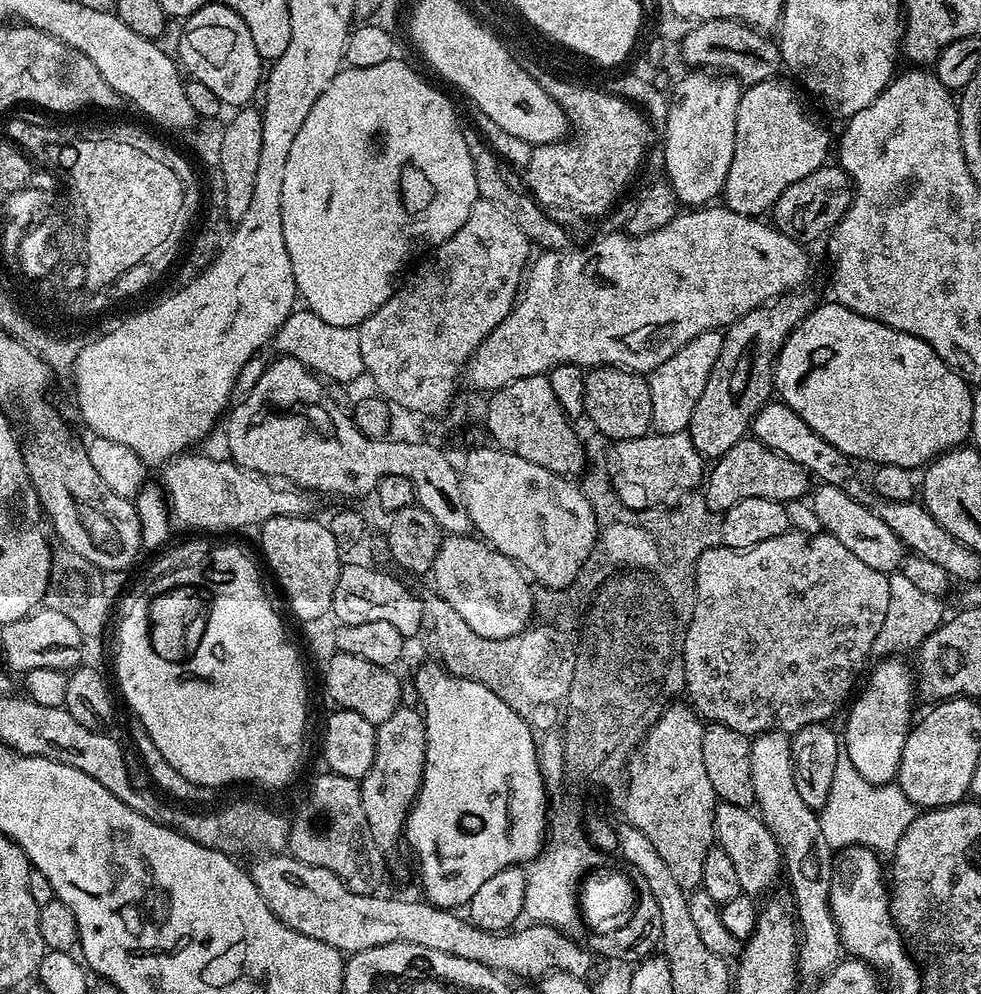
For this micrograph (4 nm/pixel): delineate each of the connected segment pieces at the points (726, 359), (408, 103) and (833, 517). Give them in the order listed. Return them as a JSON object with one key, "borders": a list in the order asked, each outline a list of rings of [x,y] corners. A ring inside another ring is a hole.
{"borders":[[[[797,290],[776,297],[765,307],[750,310],[750,314],[723,329],[724,341],[718,362],[714,362],[714,370],[710,370],[710,378],[706,378],[706,390],[698,397],[686,429],[690,442],[694,442],[701,456],[715,462],[730,446],[749,435],[753,418],[773,399],[772,370],[776,356],[786,338],[808,317],[813,307],[808,290]]],[[[393,58],[390,62],[382,62],[382,66],[366,66],[365,68],[345,67],[330,82],[330,86],[326,86],[326,90],[322,90],[322,94],[314,102],[314,106],[310,106],[310,114],[306,118],[306,122],[302,122],[302,130],[298,134],[298,138],[294,138],[294,142],[290,145],[290,158],[286,158],[286,175],[282,181],[282,238],[286,238],[286,254],[290,254],[290,266],[294,270],[294,282],[296,290],[301,301],[306,303],[307,311],[318,314],[318,318],[322,318],[322,322],[330,322],[330,326],[346,326],[347,328],[359,329],[361,322],[366,318],[370,318],[374,314],[374,310],[378,310],[378,306],[382,306],[392,296],[398,287],[398,279],[396,280],[396,264],[404,264],[419,248],[428,248],[427,250],[435,250],[442,242],[446,242],[458,230],[458,226],[462,226],[462,222],[466,222],[466,218],[470,218],[470,206],[474,206],[474,202],[478,199],[474,178],[474,163],[471,162],[469,147],[463,137],[465,129],[460,126],[460,120],[456,117],[456,112],[452,109],[452,104],[435,88],[432,84],[427,84],[414,69],[408,64],[403,64],[400,58]]],[[[820,484],[817,489],[817,492],[815,489],[811,493],[810,503],[814,506],[814,514],[818,514],[821,529],[827,535],[838,538],[838,542],[842,542],[850,554],[879,572],[892,574],[903,565],[906,549],[898,534],[894,534],[894,530],[890,530],[890,526],[886,526],[886,522],[882,522],[882,518],[878,518],[867,503],[864,505],[863,499],[829,484]]]]}

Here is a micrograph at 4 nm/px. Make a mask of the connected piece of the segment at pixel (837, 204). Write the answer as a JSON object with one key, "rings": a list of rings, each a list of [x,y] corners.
{"rings":[[[825,166],[814,170],[814,174],[806,174],[806,178],[798,178],[794,186],[786,186],[776,205],[770,209],[770,220],[777,230],[786,234],[786,238],[794,238],[799,244],[808,246],[811,240],[818,239],[823,232],[824,235],[831,233],[838,221],[847,214],[853,195],[844,169]]]}

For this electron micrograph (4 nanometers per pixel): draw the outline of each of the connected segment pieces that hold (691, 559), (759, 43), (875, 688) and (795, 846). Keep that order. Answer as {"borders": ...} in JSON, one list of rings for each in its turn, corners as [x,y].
{"borders":[[[[593,431],[591,435],[592,437],[587,437],[584,440],[587,468],[581,477],[580,487],[585,498],[590,502],[592,513],[595,514],[597,520],[596,544],[592,547],[592,552],[588,555],[588,560],[582,566],[582,570],[576,575],[574,583],[559,590],[549,591],[541,584],[533,589],[534,615],[528,627],[519,636],[511,636],[501,640],[482,638],[478,634],[474,634],[474,630],[470,630],[470,626],[466,626],[466,621],[460,615],[454,614],[454,606],[450,606],[450,602],[446,602],[436,591],[428,590],[428,593],[423,593],[422,596],[426,616],[430,621],[430,628],[432,624],[432,632],[436,635],[436,648],[440,651],[439,663],[447,668],[451,676],[461,676],[463,680],[476,680],[482,686],[494,690],[494,694],[498,694],[498,698],[502,698],[502,702],[506,702],[510,706],[510,710],[514,710],[514,714],[518,714],[524,719],[526,726],[530,726],[530,734],[536,739],[536,757],[540,763],[541,772],[548,769],[548,764],[552,764],[552,772],[548,772],[548,779],[544,781],[547,790],[555,790],[556,784],[560,784],[560,776],[568,776],[568,772],[560,772],[560,768],[596,768],[597,761],[602,760],[604,754],[613,748],[613,744],[616,744],[616,740],[604,740],[604,744],[600,744],[600,740],[576,740],[576,724],[560,724],[560,716],[564,716],[564,720],[568,720],[568,708],[620,708],[620,712],[624,712],[624,708],[648,708],[648,700],[652,700],[652,696],[656,696],[656,684],[660,684],[660,676],[664,676],[664,664],[668,664],[668,656],[672,656],[672,648],[676,648],[676,640],[686,638],[686,630],[692,621],[692,611],[696,605],[698,558],[706,550],[721,545],[721,515],[712,512],[706,506],[703,495],[689,495],[687,499],[675,506],[661,506],[659,508],[626,507],[617,498],[616,487],[612,485],[610,469],[614,464],[613,441],[597,431]]],[[[701,20],[693,23],[692,28],[684,36],[680,44],[680,56],[692,70],[719,70],[729,77],[740,81],[741,85],[757,84],[763,80],[771,80],[781,71],[780,50],[775,39],[767,40],[763,31],[757,30],[740,20]]],[[[884,658],[872,672],[868,685],[860,697],[857,695],[847,709],[848,722],[844,733],[844,748],[854,762],[854,768],[866,782],[871,784],[891,784],[896,779],[900,765],[900,755],[904,743],[914,723],[912,716],[912,692],[914,696],[914,676],[900,658]]],[[[761,732],[759,736],[752,740],[752,749],[750,750],[750,774],[754,778],[754,794],[756,795],[755,807],[758,809],[758,815],[764,819],[764,824],[772,832],[776,844],[780,847],[782,857],[782,868],[788,872],[788,884],[792,887],[792,896],[796,899],[794,903],[794,915],[798,921],[798,972],[801,977],[812,976],[819,978],[827,974],[834,965],[839,964],[842,959],[842,945],[840,943],[840,931],[834,922],[834,914],[830,906],[830,886],[832,885],[832,873],[834,871],[834,849],[826,842],[826,837],[822,834],[819,815],[806,802],[802,802],[802,797],[798,795],[798,786],[794,786],[794,762],[792,761],[792,745],[790,743],[789,733],[786,732]]]]}

